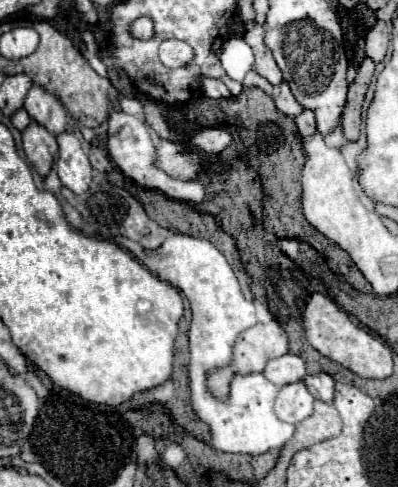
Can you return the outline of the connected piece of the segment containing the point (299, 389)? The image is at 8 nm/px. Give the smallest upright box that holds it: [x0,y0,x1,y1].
[274,382,314,424]

